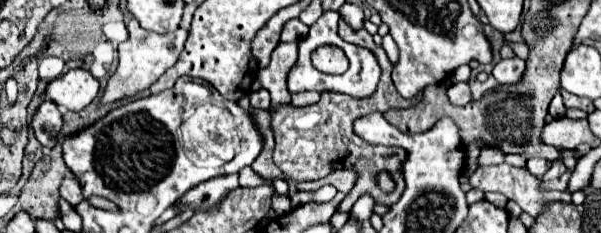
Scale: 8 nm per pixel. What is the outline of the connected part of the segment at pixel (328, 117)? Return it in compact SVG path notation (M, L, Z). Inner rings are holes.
M341 19L339 21L339 35L341 35L341 39L355 43L355 45L363 45L375 53L375 57L383 69L377 91L369 99L353 99L351 95L341 95L341 93L321 93L319 103L309 105L309 107L295 107L291 103L285 103L281 107L269 109L271 119L273 119L271 127L273 127L273 135L275 135L273 161L283 171L283 175L287 175L291 195L295 195L299 191L297 183L321 179L321 177L329 175L333 169L351 169L351 171L357 171L357 183L353 185L353 191L349 191L349 195L341 201L341 205L339 205L341 213L349 213L353 203L365 193L371 195L377 205L391 207L391 203L397 203L397 199L405 191L405 179L401 173L401 165L405 163L407 153L401 147L373 146L357 139L357 135L353 133L353 121L365 113L371 113L371 111L413 107L415 103L419 103L423 99L423 95L417 95L417 99L403 99L397 93L397 89L391 81L391 63L389 63L383 47L373 41L373 35L367 29L355 31L347 23L343 23L343 19ZM379 171L389 171L393 175L393 181L397 185L393 193L383 193L375 185L375 175Z

